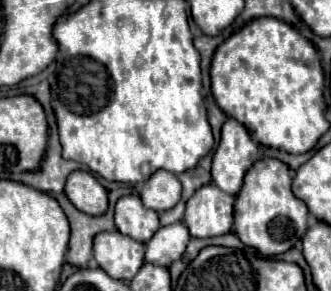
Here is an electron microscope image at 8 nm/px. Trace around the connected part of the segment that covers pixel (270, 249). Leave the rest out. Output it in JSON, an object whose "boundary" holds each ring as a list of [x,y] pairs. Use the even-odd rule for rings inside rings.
{"boundary":[[[259,158],[245,172],[243,186],[235,196],[233,232],[245,246],[265,256],[275,256],[293,248],[307,232],[307,206],[291,192],[291,170],[277,158]]]}

